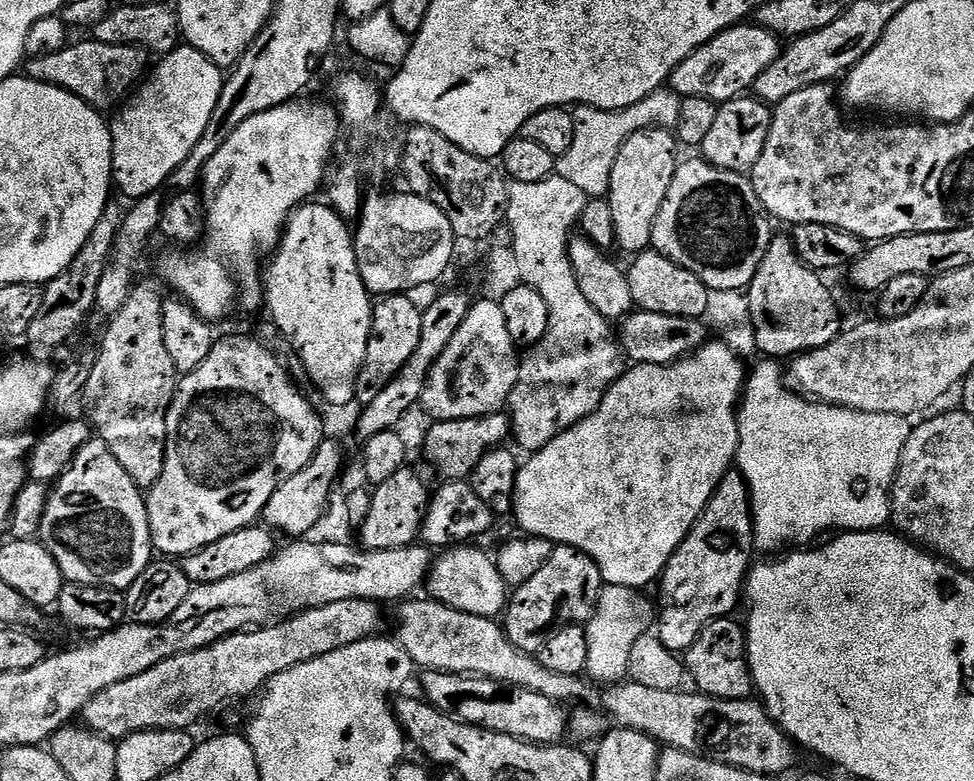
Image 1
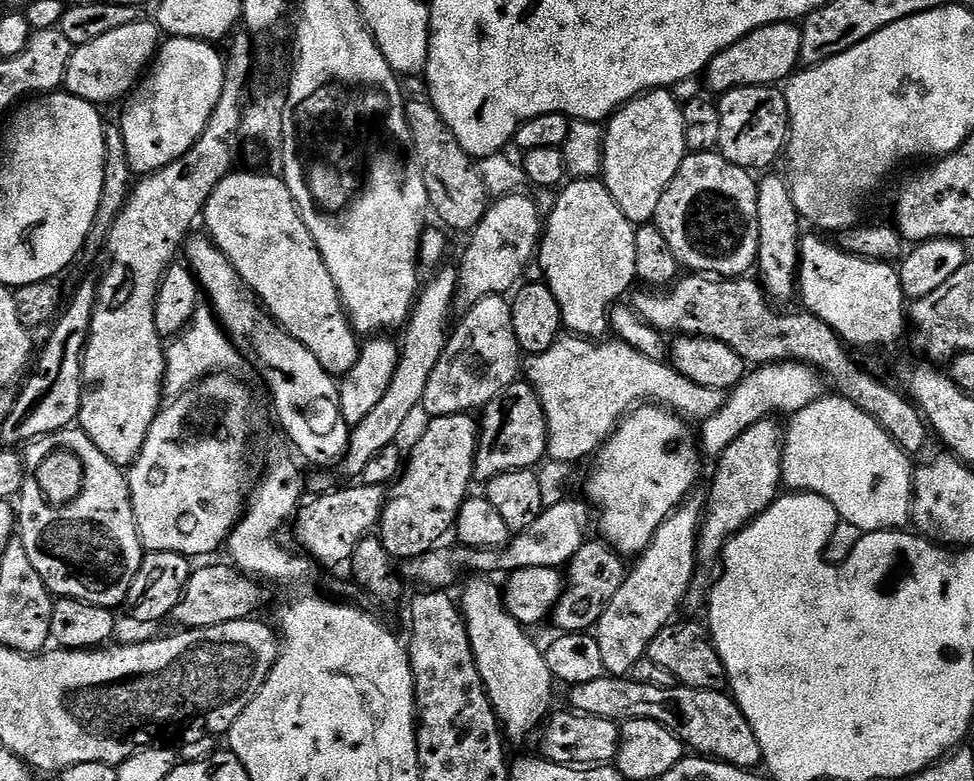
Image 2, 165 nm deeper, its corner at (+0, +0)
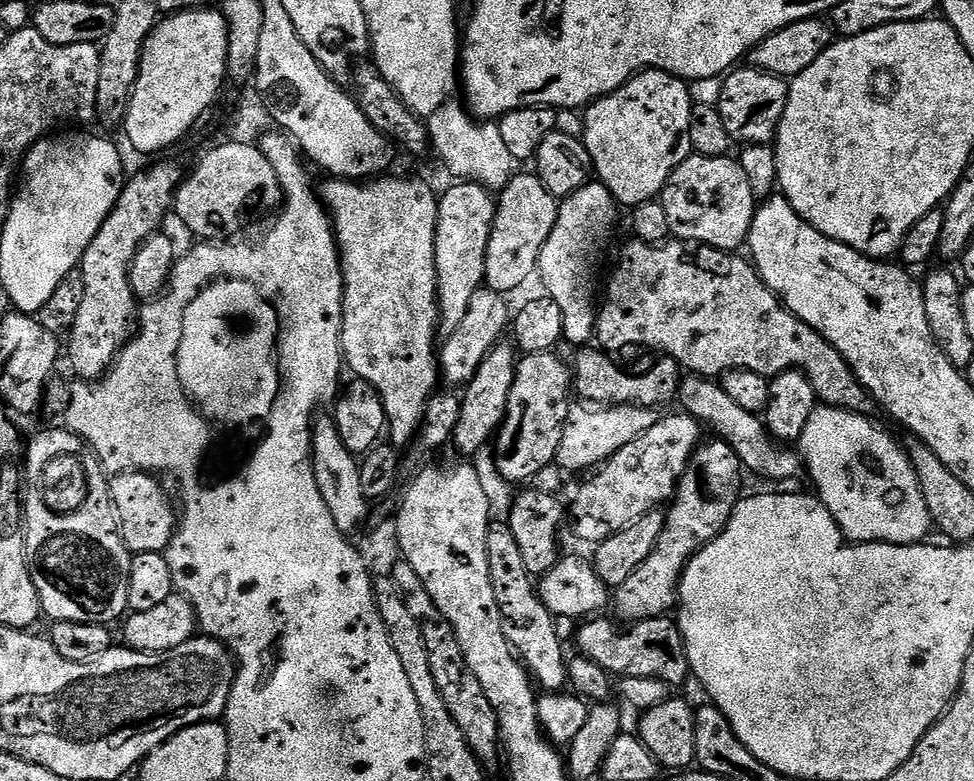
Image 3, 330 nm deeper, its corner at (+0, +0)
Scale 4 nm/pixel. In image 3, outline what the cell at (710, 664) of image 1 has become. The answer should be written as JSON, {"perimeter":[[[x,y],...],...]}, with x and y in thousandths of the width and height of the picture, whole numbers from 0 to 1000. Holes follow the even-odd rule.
{"perimeter":[[[681,787],[646,798],[638,814],[632,814],[631,793],[616,793],[620,791],[604,791],[594,800],[597,804],[591,814],[591,825],[595,830],[592,831],[610,848],[614,848],[614,853],[621,855],[629,867],[676,868],[688,878],[694,878],[702,869],[707,869],[704,827],[697,798],[693,793],[686,794],[688,791]]]}

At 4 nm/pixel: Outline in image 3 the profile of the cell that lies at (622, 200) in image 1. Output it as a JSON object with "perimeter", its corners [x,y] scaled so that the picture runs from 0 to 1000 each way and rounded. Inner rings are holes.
{"perimeter":[[[658,90],[626,122],[603,134],[598,178],[615,234],[624,239],[633,262],[662,261],[681,247],[688,223],[710,195],[710,134],[707,109],[677,90]]]}

